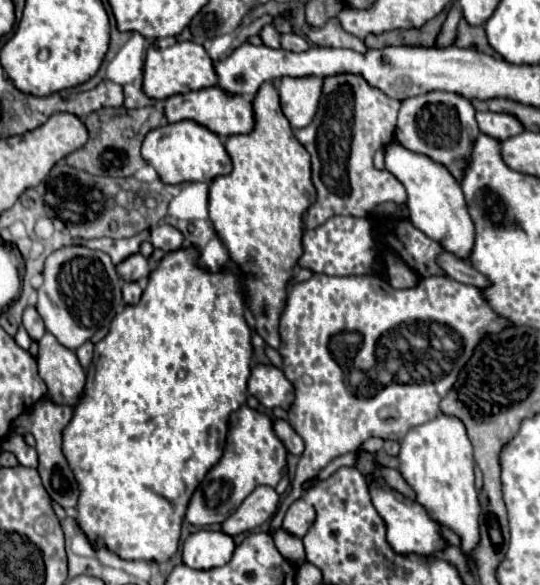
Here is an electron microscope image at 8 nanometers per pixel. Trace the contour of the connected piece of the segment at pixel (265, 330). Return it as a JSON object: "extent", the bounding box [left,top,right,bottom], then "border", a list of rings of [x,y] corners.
{"extent":[208,84,316,348],"border":[[[262,84],[252,102],[256,126],[246,136],[228,136],[226,152],[232,160],[232,172],[212,180],[208,188],[210,222],[216,234],[228,248],[230,260],[238,266],[244,278],[246,308],[254,316],[254,330],[272,348],[280,346],[278,322],[286,304],[286,282],[292,278],[298,258],[302,256],[302,214],[316,200],[316,190],[310,180],[310,156],[296,140],[286,116],[280,110],[280,98],[272,84]]]}

